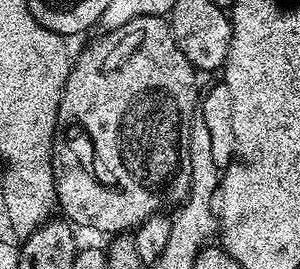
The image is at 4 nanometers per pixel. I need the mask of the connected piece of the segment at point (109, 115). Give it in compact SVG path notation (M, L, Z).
M140 16L101 35L103 36L99 37L94 44L87 45L78 56L76 53L69 70L69 77L65 83L65 89L61 95L57 118L58 120L73 118L77 120L79 126L89 128L89 132L93 132L93 140L97 140L97 172L101 172L101 180L105 180L105 184L117 184L117 188L113 188L113 192L117 192L119 195L122 209L111 214L94 214L89 226L92 231L116 234L137 229L149 216L162 211L161 204L167 203L168 200L178 199L177 201L180 201L189 195L189 183L191 182L189 135L191 134L193 116L199 111L199 104L197 104L197 79L199 79L199 73L193 67L192 62L185 57L183 50L177 48L177 43L173 37L173 29L170 28L168 19L165 16Z

